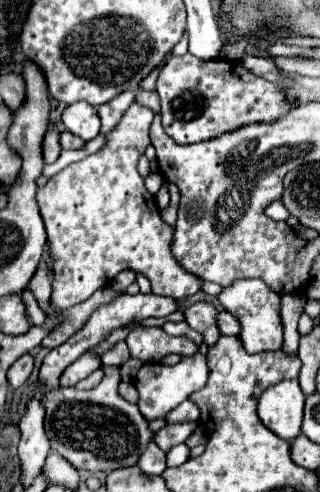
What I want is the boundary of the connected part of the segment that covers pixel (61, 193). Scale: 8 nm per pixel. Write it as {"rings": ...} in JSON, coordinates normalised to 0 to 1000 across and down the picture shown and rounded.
{"rings":[[[419,207],[406,224],[381,236],[369,256],[338,272],[325,305],[206,337],[175,358],[163,358],[138,382],[119,386],[119,415],[150,476],[144,512],[163,524],[169,565],[163,565],[156,622],[169,630],[206,630],[238,622],[244,614],[275,610],[306,585],[338,581],[350,565],[381,549],[444,553],[475,573],[481,589],[475,598],[525,602],[544,610],[600,602],[631,585],[631,569],[581,553],[563,541],[563,533],[538,520],[531,500],[544,484],[544,463],[506,447],[500,427],[488,419],[488,402],[456,386],[450,362],[431,354],[431,321],[438,313],[450,313],[456,297],[469,293],[463,268],[475,240],[481,232],[469,220]]]}

